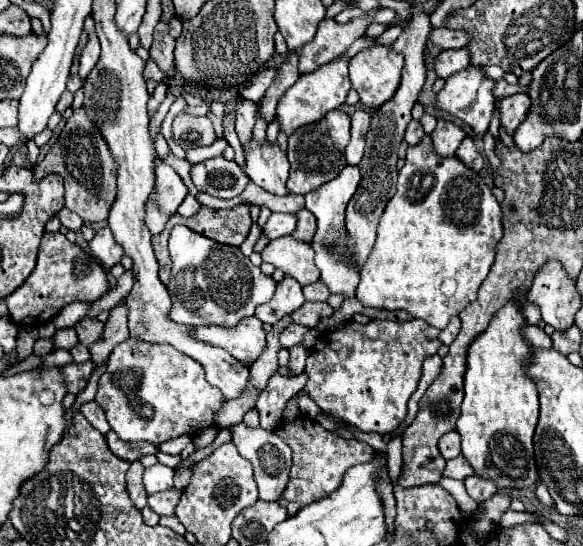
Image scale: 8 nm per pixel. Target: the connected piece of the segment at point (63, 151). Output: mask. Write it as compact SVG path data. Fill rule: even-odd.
M83 107L75 109L67 119L59 139L51 145L41 163L33 167L33 179L43 179L47 173L57 173L65 181L65 207L75 211L83 221L105 221L117 197L117 163L95 125L89 123Z

